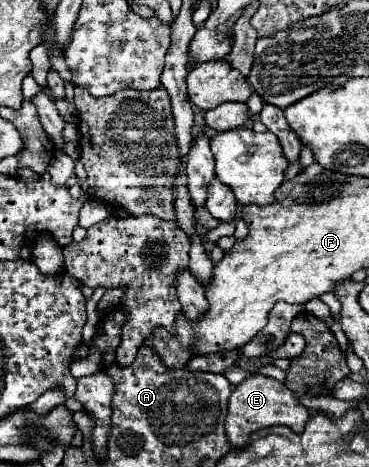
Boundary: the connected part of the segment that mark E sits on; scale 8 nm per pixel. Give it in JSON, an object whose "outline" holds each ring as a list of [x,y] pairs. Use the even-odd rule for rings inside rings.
{"outline":[[[249,376],[245,382],[235,386],[229,398],[229,414],[225,418],[225,430],[231,446],[245,448],[251,442],[251,434],[271,428],[271,426],[287,426],[295,432],[301,432],[309,420],[307,408],[299,402],[299,398],[281,382],[267,376]]]}

